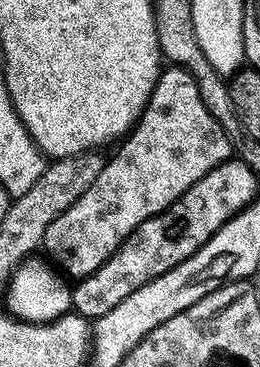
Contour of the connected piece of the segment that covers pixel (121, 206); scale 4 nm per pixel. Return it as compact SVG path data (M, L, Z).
M178 65L162 68L141 117L117 147L113 158L110 156L103 171L99 171L95 183L91 183L91 187L87 187L87 191L83 191L83 195L79 195L79 199L75 199L75 203L71 203L71 207L67 207L67 211L63 211L63 215L59 215L59 219L55 219L55 223L51 223L45 232L44 252L66 278L80 279L99 271L99 267L111 259L113 252L143 222L171 208L185 192L195 187L195 183L199 183L199 179L203 179L203 175L231 157L228 135L223 127L219 127L219 123L215 123L207 107L203 107L195 79L191 79L191 75L187 75L187 71Z

